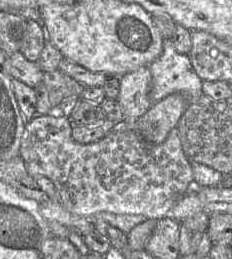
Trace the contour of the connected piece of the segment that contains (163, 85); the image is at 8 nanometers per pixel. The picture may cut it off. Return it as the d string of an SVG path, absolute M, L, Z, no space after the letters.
M164 39L163 52L161 56L149 65L151 73L150 101L159 102L173 93L181 93L187 100L187 106L195 102L202 94L202 80L194 71L190 58L185 54L180 54L173 47L170 39Z

